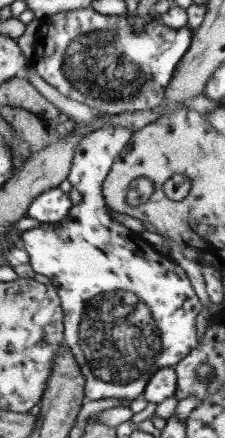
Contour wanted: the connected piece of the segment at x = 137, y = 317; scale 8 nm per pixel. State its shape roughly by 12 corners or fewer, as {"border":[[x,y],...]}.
{"border":[[131,128],[73,150],[66,218],[20,234],[83,397],[140,399],[198,344],[185,272],[109,215]]}

